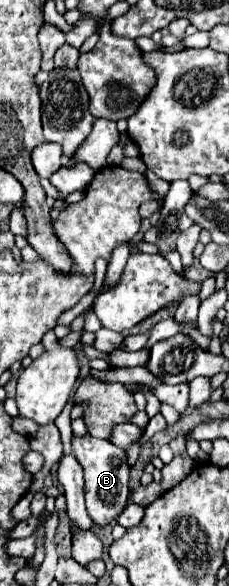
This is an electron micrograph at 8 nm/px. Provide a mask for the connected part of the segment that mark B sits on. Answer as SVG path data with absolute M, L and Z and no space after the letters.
M86 433L84 437L78 435L72 437L72 455L84 467L84 479L86 479L84 493L86 493L88 515L94 519L94 523L106 525L116 515L120 515L120 511L126 507L126 499L130 493L128 489L130 465L128 465L126 451L122 447L116 447L108 439L96 439Z

